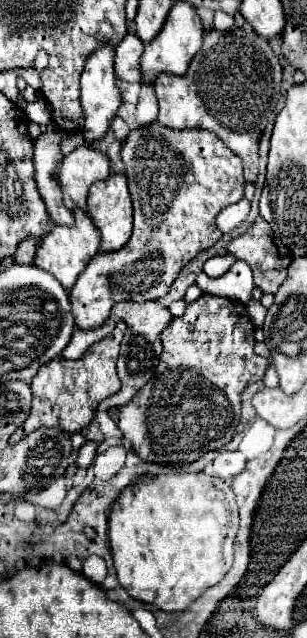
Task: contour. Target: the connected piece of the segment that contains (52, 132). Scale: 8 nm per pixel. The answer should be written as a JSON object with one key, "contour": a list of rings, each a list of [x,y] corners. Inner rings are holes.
{"contour":[[[48,125],[46,133],[42,133],[34,141],[34,167],[36,167],[36,183],[38,191],[48,207],[50,219],[56,225],[74,225],[74,215],[62,203],[62,189],[58,181],[60,165],[62,165],[62,151],[60,151],[60,131],[56,125]]]}

